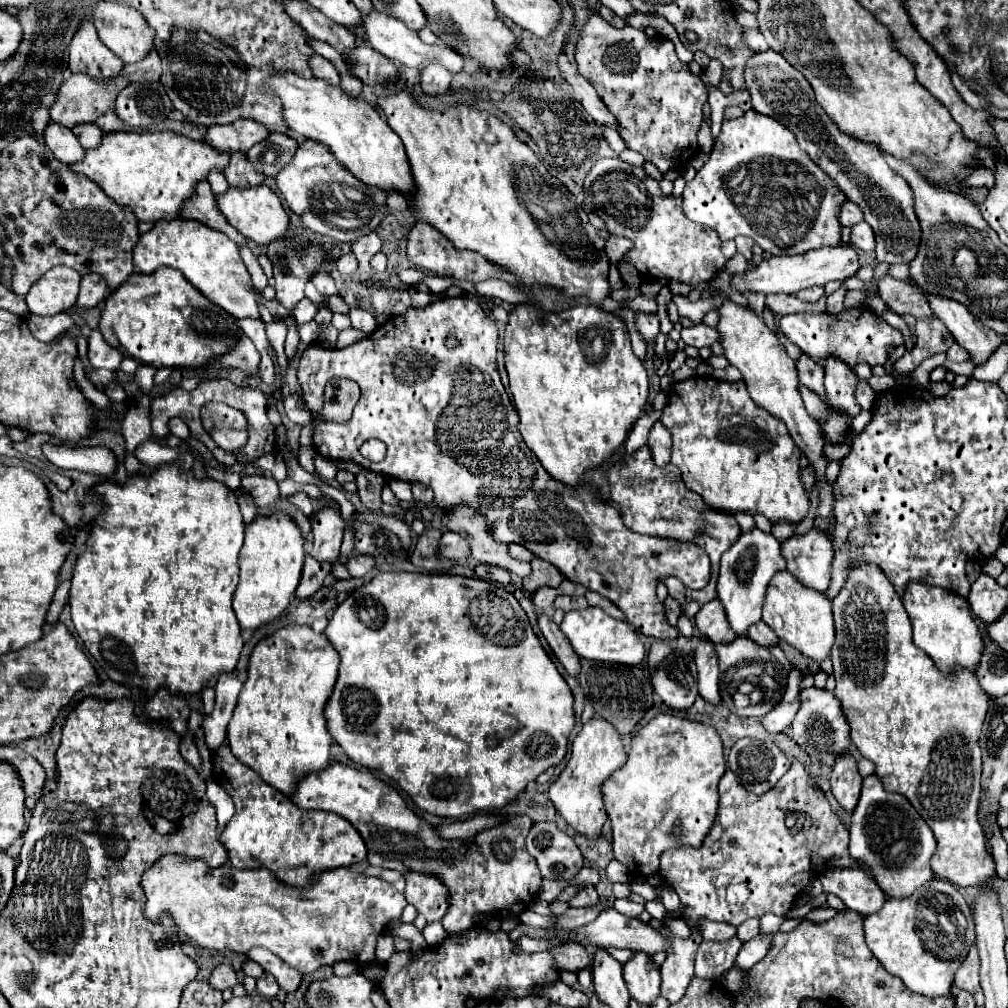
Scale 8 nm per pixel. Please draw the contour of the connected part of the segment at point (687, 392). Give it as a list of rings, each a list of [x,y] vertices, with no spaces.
[[[693,375],[687,381],[679,381],[671,389],[669,403],[661,413],[661,421],[673,435],[671,463],[681,469],[685,485],[699,493],[707,505],[731,515],[761,513],[771,519],[771,523],[783,517],[799,523],[805,517],[809,497],[799,481],[799,447],[787,433],[787,427],[781,419],[773,417],[751,401],[745,381],[729,383],[711,375]]]

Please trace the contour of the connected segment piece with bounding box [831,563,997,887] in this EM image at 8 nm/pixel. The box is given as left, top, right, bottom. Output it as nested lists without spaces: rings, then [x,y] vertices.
[[[861,563],[861,565],[857,565],[851,571],[847,585],[841,589],[839,597],[835,597],[835,601],[833,601],[833,617],[835,617],[835,643],[833,643],[833,649],[831,649],[831,659],[833,659],[833,675],[837,679],[835,695],[839,697],[839,701],[843,705],[843,713],[845,713],[847,723],[851,727],[851,741],[853,741],[853,745],[859,749],[859,753],[863,757],[867,757],[869,761],[875,763],[875,773],[881,777],[885,789],[905,795],[911,801],[911,805],[919,811],[919,815],[927,821],[927,825],[933,829],[935,839],[937,839],[937,851],[935,851],[935,857],[931,859],[931,867],[933,867],[935,875],[939,879],[951,881],[957,887],[987,887],[987,885],[991,885],[991,881],[997,877],[997,873],[995,873],[995,859],[985,847],[983,827],[979,825],[979,819],[977,819],[979,781],[981,781],[979,735],[981,735],[983,719],[985,719],[987,709],[989,709],[989,697],[983,693],[981,685],[977,683],[977,677],[971,671],[967,671],[965,667],[959,665],[959,669],[955,669],[951,675],[945,675],[945,673],[941,673],[937,669],[937,665],[933,663],[933,659],[927,653],[923,653],[919,647],[913,645],[911,621],[909,621],[909,615],[907,615],[907,611],[903,607],[903,601],[895,593],[893,585],[887,581],[887,577],[883,577],[883,571],[877,565]]]

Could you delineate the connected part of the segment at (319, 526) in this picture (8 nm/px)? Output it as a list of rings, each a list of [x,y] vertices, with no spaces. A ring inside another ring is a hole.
[[[323,507],[315,517],[311,517],[313,531],[313,549],[311,557],[317,561],[335,561],[339,555],[343,539],[343,519],[341,513],[333,507]]]

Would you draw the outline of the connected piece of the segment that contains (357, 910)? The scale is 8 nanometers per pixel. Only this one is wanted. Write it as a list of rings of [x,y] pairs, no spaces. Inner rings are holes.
[[[165,855],[143,877],[143,893],[149,899],[145,903],[145,915],[151,921],[159,921],[163,915],[171,915],[175,925],[199,947],[221,953],[247,953],[251,947],[265,947],[287,965],[299,969],[303,975],[313,973],[321,965],[333,965],[335,961],[355,959],[357,965],[371,963],[375,957],[375,943],[379,933],[385,931],[389,921],[401,919],[407,905],[405,897],[387,881],[379,877],[367,877],[351,867],[339,867],[321,871],[307,887],[291,887],[281,883],[273,871],[261,869],[235,869],[229,865],[211,869],[205,861]]]

